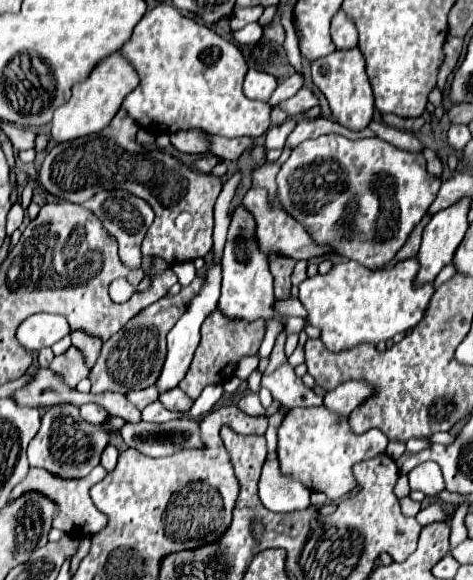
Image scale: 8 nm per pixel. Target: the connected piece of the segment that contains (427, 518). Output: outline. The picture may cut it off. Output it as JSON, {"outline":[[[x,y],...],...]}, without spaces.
{"outline":[[[431,503],[431,505],[423,507],[415,519],[417,519],[417,523],[419,523],[419,525],[435,523],[437,519],[441,519],[443,523],[447,523],[447,525],[451,527],[451,519],[449,519],[449,515],[447,515],[447,511],[443,509],[443,505],[441,505],[441,503]]]}

